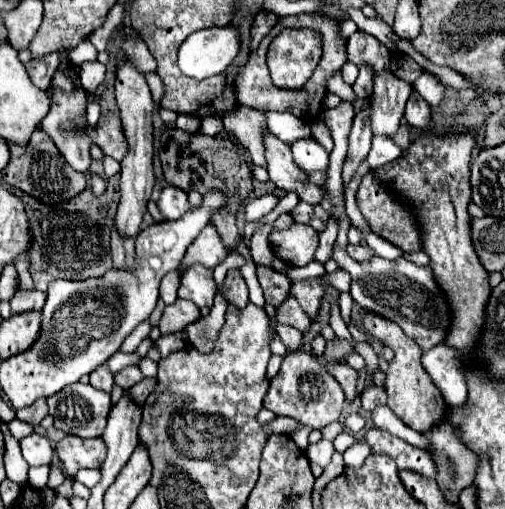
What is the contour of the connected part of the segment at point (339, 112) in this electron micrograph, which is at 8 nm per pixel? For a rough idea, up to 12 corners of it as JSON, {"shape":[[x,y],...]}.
{"shape":[[350,102],[324,112],[334,150],[328,184],[340,212],[340,168],[348,150],[354,110]]}

